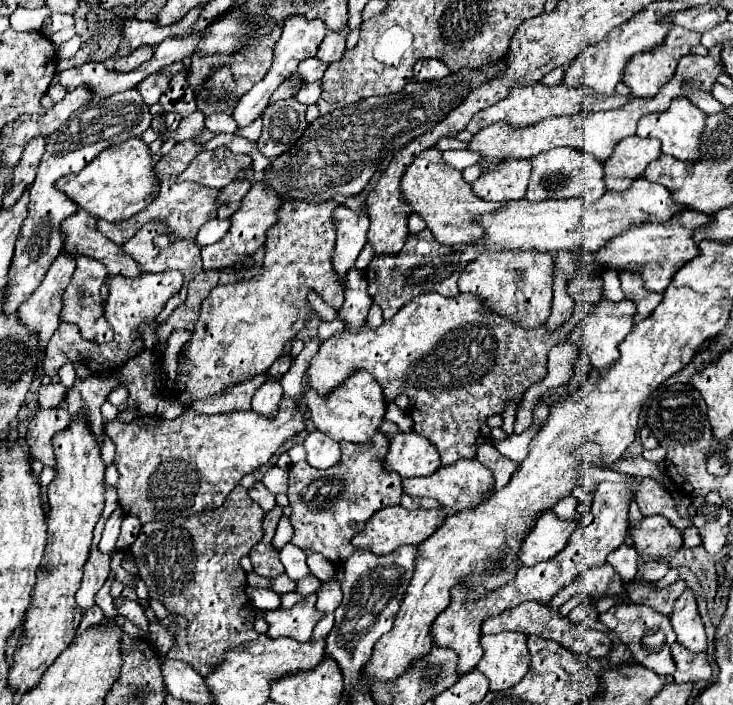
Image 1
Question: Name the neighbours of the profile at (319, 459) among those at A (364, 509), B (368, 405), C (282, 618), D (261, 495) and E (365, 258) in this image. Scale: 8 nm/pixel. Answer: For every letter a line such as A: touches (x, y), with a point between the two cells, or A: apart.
A: touches (330, 465)
B: touches (328, 435)
C: apart
D: apart
E: apart

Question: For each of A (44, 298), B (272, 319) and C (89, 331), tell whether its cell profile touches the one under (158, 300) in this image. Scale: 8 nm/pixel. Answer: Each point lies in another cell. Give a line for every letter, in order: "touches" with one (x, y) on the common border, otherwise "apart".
A: touches (49, 340)
B: apart
C: touches (92, 339)

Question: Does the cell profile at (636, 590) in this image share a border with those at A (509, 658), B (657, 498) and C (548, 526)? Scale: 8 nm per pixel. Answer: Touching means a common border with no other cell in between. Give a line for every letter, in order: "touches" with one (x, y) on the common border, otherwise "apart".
A: apart
B: apart
C: apart

